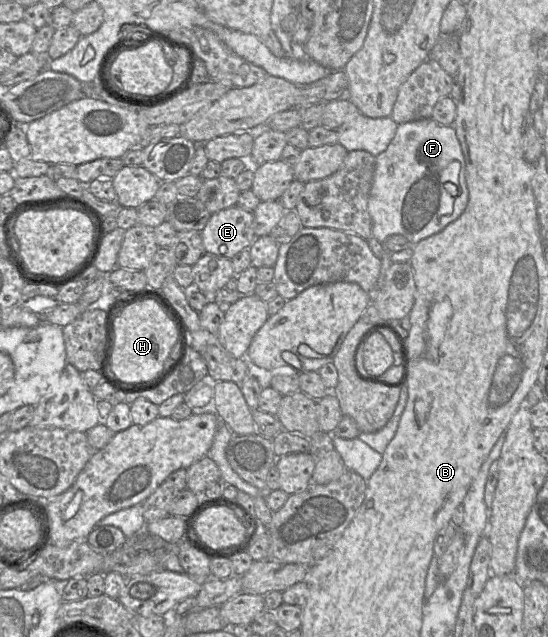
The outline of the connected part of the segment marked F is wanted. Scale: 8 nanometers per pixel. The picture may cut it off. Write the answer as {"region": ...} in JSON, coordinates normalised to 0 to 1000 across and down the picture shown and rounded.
{"region":[[[786,185],[726,196],[706,234],[686,245],[681,289],[672,316],[679,345],[679,370],[695,381],[714,369],[735,369],[748,385],[807,363],[836,344],[856,316],[850,256],[827,196],[807,196]]]}

